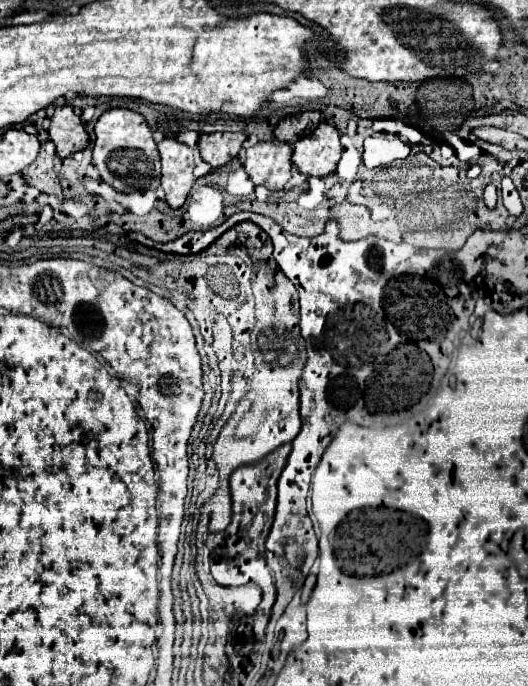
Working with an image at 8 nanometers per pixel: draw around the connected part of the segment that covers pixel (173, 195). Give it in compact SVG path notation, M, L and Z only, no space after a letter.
M162 139L158 151L162 159L162 189L166 191L166 203L172 209L180 209L194 183L194 151L176 139Z

